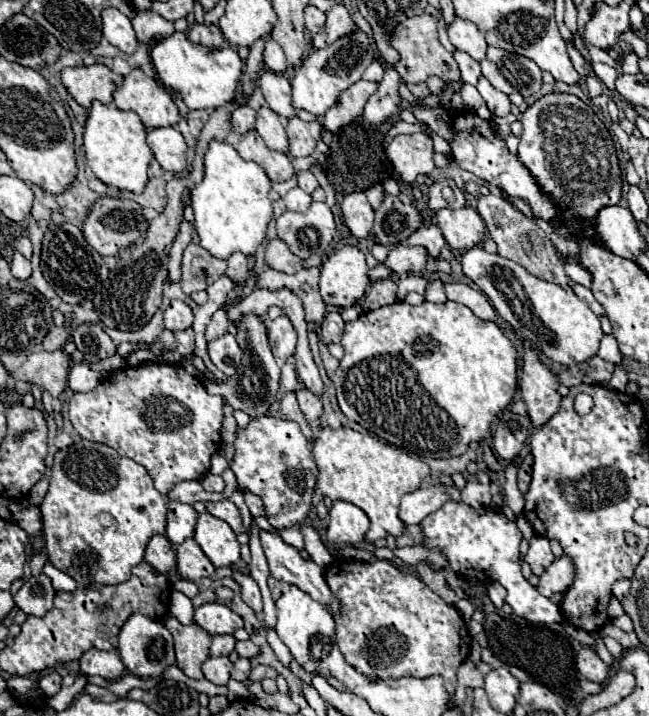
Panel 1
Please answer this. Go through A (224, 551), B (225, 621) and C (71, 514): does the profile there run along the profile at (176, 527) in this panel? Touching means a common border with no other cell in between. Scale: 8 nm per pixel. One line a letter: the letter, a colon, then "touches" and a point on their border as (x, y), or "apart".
A: touches (194, 525)
B: apart
C: touches (165, 517)

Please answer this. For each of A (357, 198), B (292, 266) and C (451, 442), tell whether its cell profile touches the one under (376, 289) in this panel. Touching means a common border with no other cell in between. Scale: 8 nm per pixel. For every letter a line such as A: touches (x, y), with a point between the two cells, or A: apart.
A: apart
B: apart
C: touches (380, 307)

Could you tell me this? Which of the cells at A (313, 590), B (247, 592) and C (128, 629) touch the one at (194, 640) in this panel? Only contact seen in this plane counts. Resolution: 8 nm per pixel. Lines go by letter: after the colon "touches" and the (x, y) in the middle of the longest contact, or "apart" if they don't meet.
A: apart
B: apart
C: touches (173, 641)

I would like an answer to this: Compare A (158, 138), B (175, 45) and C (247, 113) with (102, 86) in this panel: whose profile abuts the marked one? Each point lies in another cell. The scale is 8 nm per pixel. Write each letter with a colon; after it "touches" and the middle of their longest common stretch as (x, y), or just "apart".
A: apart
B: apart
C: apart

